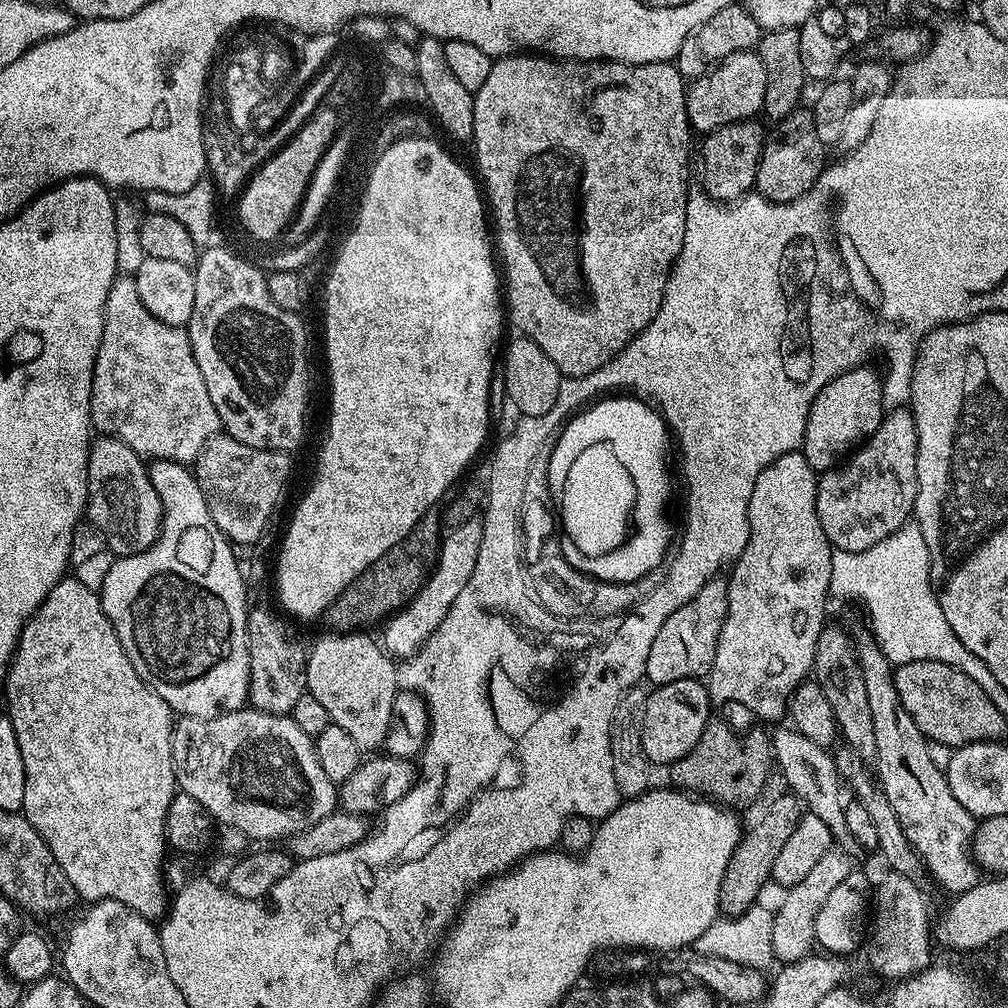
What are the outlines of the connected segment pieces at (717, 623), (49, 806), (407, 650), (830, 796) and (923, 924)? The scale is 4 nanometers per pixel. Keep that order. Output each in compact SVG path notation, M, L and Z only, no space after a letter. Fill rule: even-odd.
M727 579L711 580L686 602L666 622L662 622L662 630L658 630L658 638L654 638L654 646L650 646L650 654L646 658L644 675L652 686L678 682L679 680L695 680L707 677L714 662L716 639L724 625L728 609Z
M75 578L62 579L54 586L54 590L50 590L40 609L24 623L24 629L20 632L20 641L16 643L16 653L13 654L12 663L8 666L8 678L3 681L2 688L8 695L6 715L14 726L26 770L25 802L22 814L50 846L54 858L58 858L58 866L62 866L66 878L70 878L70 886L74 886L77 897L84 902L117 900L130 906L146 919L153 922L159 921L170 908L170 892L166 887L164 831L170 802L176 797L178 791L172 757L174 713L170 705L141 678L138 670L134 670L130 658L126 658L126 650L122 650L122 642L118 642L118 634L114 634L114 626L110 618L106 618L96 590L87 589Z
M472 519L462 523L457 528L451 529L441 539L440 542L440 559L436 561L436 570L429 576L428 580L422 586L422 590L415 596L406 608L401 608L395 612L393 616L388 617L383 625L384 640L382 644L385 649L393 657L405 656L411 658L420 651L422 645L430 638L430 634L434 634L434 630L438 630L438 622L442 622L442 618L446 618L446 613L450 611L450 606L454 606L454 598L458 598L458 594L462 594L466 582L470 582L470 574L474 574L474 562L478 562L478 550L482 547L482 532L484 525L479 519Z
M791 726L780 728L777 732L773 731L771 738L775 767L784 775L785 782L792 787L789 789L800 797L811 815L822 818L822 822L826 822L826 826L830 826L833 841L843 851L859 853L861 846L854 838L854 834L850 834L850 830L846 827L846 818L844 817L846 804L845 801L840 801L842 781L840 772L836 769L835 755L829 749L818 746L818 742L810 742L810 738L806 738Z
M889 871L881 880L878 890L874 892L870 935L864 951L871 968L889 980L908 979L931 967L934 936L932 917L928 902L920 890L920 884L905 875ZM868 944L868 946L867 946Z

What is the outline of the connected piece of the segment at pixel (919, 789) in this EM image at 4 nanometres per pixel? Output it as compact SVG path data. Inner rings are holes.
M865 638L859 641L858 655L860 668L866 678L866 695L870 701L870 715L874 717L874 742L878 746L878 754L874 761L874 772L878 777L880 788L886 794L894 814L898 814L898 822L902 822L902 830L906 838L910 838L910 846L920 855L927 875L933 876L946 891L959 894L970 890L982 879L982 868L974 855L973 844L978 835L978 820L954 798L954 790L950 790L945 769L934 766L930 758L929 739L918 730L914 718L906 714L906 706L902 706L902 698L898 698L898 690L894 686L894 668L882 654L876 641Z

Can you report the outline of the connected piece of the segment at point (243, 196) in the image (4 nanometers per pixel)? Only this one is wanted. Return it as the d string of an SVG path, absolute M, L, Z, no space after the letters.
M310 116L288 140L279 145L263 161L256 173L243 185L239 193L240 224L256 240L272 240L292 218L304 200L308 183L315 172L314 157L320 156L320 148L328 145L328 124L332 116Z

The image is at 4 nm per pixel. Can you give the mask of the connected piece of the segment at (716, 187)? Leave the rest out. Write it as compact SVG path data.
M756 118L739 120L703 137L704 153L700 156L701 162L704 163L702 187L712 199L731 202L753 191L766 135L766 128L763 128L758 121Z

